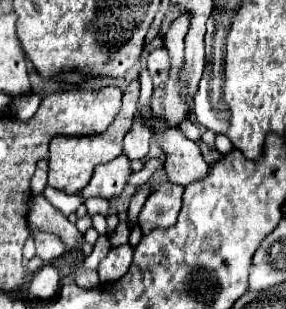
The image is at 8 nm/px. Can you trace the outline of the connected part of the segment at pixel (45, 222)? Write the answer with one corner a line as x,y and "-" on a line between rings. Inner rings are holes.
43,195
31,197
27,221
29,221
31,229
47,231
47,233
53,233
59,239
63,239
67,251
75,251
83,243
83,235
77,231
77,227
73,223
69,223
67,217
61,211
57,211

